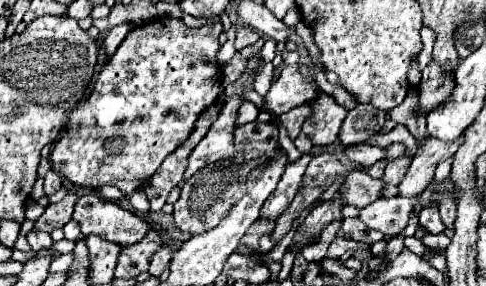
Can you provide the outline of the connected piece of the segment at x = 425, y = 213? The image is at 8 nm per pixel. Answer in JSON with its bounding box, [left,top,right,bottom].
[420,206,444,234]

